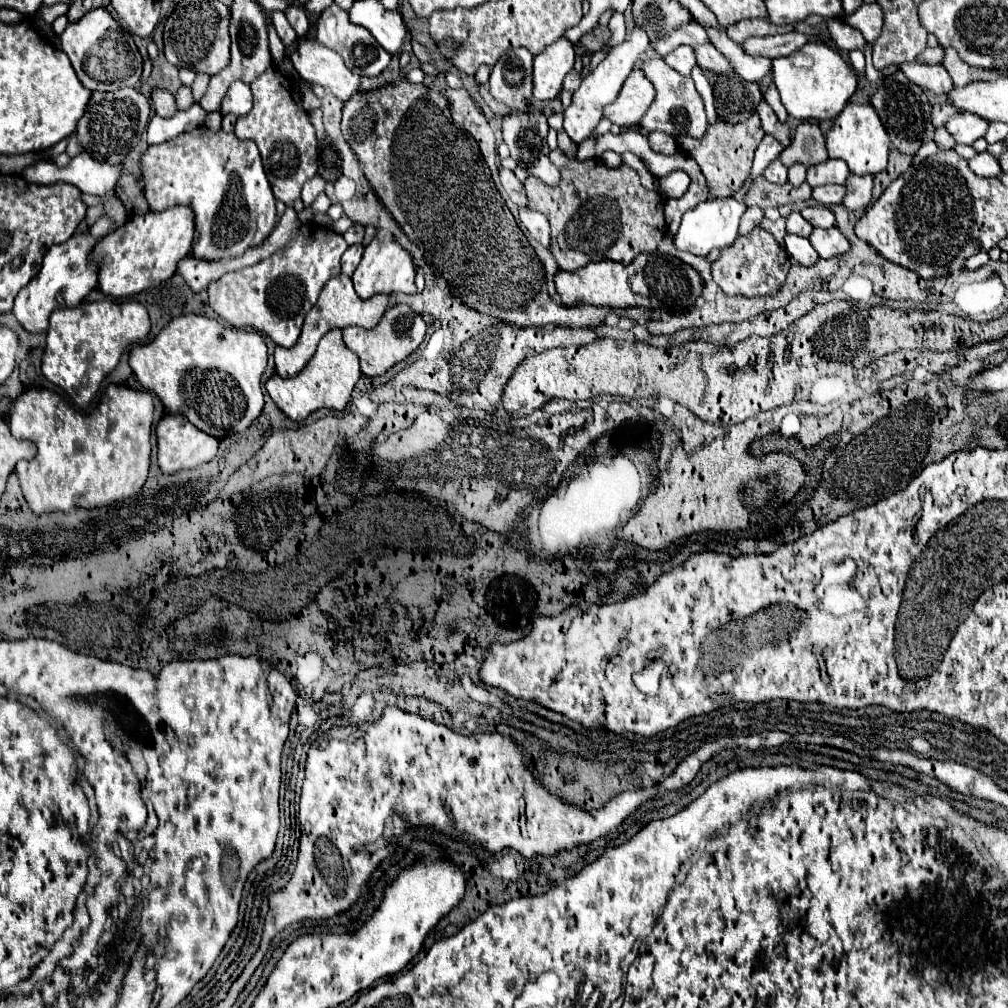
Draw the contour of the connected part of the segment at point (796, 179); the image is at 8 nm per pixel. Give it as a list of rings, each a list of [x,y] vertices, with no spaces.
[[[797,164],[797,166],[791,166],[789,168],[789,182],[793,184],[793,186],[801,186],[803,182],[805,182],[805,176],[807,174],[807,168],[805,166],[801,166],[801,164]]]

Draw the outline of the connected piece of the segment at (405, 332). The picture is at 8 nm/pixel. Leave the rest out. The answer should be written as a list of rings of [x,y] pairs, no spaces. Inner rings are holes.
[[[395,304],[393,308],[389,308],[383,314],[381,322],[371,330],[365,330],[359,326],[349,326],[343,330],[345,346],[359,356],[361,372],[369,378],[385,374],[391,366],[399,364],[401,360],[411,356],[419,348],[423,338],[425,338],[425,320],[421,314],[413,312],[407,304]]]

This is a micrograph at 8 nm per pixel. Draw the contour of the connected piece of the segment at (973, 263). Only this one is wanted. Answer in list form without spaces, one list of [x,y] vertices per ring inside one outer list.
[[[977,252],[975,256],[971,256],[969,260],[967,260],[967,270],[977,270],[977,268],[983,268],[985,264],[989,264],[991,262],[991,258],[989,258],[989,254],[987,252]]]

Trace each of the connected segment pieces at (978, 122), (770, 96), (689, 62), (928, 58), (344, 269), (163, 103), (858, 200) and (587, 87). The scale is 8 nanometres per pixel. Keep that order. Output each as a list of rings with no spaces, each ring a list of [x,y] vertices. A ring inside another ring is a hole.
[[[963,112],[955,118],[951,118],[945,128],[953,134],[953,138],[959,142],[959,144],[973,144],[975,140],[979,138],[985,138],[987,134],[987,128],[989,128],[989,122],[975,116],[975,114],[969,114],[969,112]]]
[[[771,82],[771,84],[767,86],[763,98],[769,102],[769,106],[775,110],[775,114],[777,114],[781,120],[787,120],[787,118],[789,118],[789,114],[783,110],[783,104],[781,104],[781,100],[779,100],[779,90],[777,90],[775,82]]]
[[[677,46],[677,50],[665,56],[665,60],[683,76],[691,76],[691,70],[697,66],[697,56],[691,46]]]
[[[937,46],[937,48],[927,48],[919,58],[917,58],[917,62],[923,62],[923,64],[943,64],[943,58],[945,58],[945,54],[943,54],[943,50]]]
[[[355,244],[355,246],[349,246],[341,258],[341,274],[345,276],[351,276],[353,270],[357,268],[357,264],[361,262],[361,256],[363,256],[363,246],[361,244]]]
[[[155,88],[151,92],[151,102],[155,108],[155,114],[161,118],[171,118],[177,112],[177,104],[175,104],[175,96],[165,90],[165,88]]]
[[[851,174],[851,178],[847,180],[847,198],[843,200],[843,206],[849,212],[855,210],[865,210],[871,204],[871,190],[873,190],[873,176],[855,176]]]
[[[633,28],[633,36],[627,38],[623,44],[617,44],[609,50],[609,54],[605,56],[605,60],[597,66],[597,70],[593,74],[589,74],[587,78],[583,78],[581,86],[575,90],[573,94],[573,102],[571,106],[565,110],[565,132],[569,134],[569,138],[577,144],[593,138],[595,128],[599,126],[599,122],[605,118],[603,108],[613,104],[619,98],[619,90],[623,88],[623,82],[629,78],[629,74],[639,66],[645,50],[649,48],[649,38],[647,32],[641,28]]]

